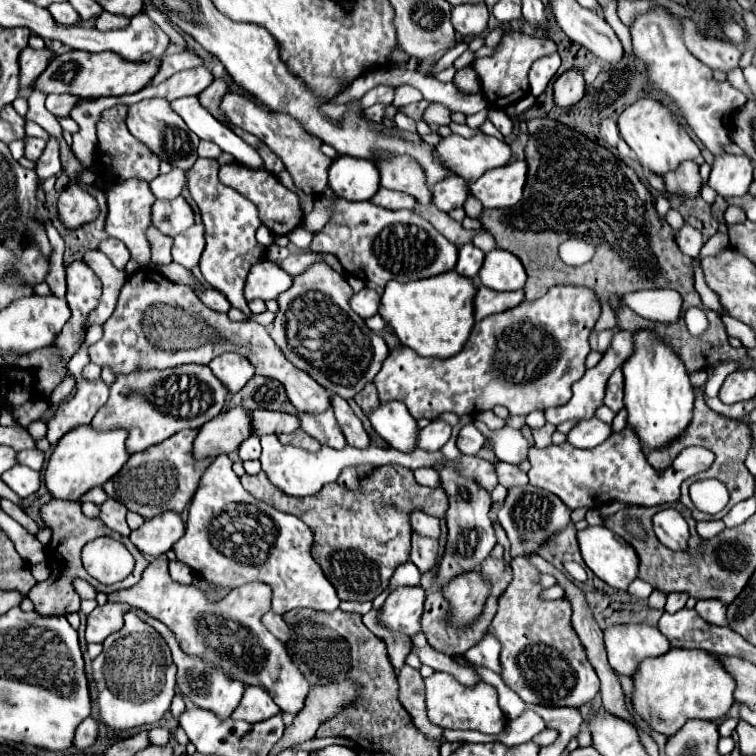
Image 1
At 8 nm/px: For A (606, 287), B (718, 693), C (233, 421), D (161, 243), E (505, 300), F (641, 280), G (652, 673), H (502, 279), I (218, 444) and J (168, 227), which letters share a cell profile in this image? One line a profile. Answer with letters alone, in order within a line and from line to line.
A F
B G
C I
D
E
H
J

